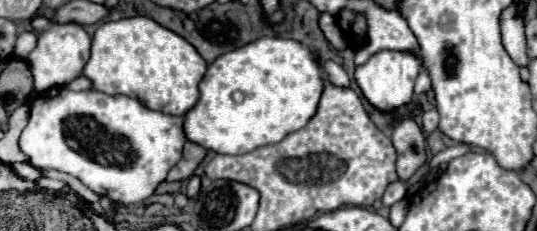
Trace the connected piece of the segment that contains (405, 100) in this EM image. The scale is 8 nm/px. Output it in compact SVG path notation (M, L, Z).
M378 51L370 57L364 65L356 67L356 81L362 89L364 97L382 113L390 113L398 107L410 105L414 97L414 81L416 75L422 71L422 61L412 53L398 53L398 51Z

